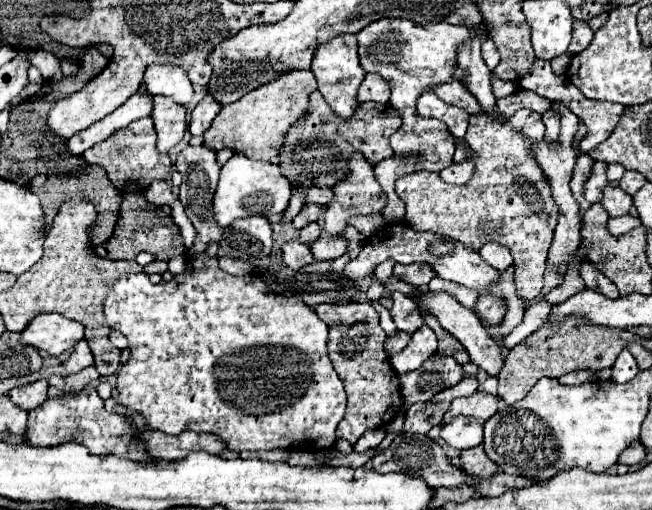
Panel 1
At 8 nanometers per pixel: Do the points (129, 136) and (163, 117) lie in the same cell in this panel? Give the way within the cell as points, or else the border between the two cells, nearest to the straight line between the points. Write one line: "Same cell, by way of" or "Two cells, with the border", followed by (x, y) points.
Two cells, with the border (151, 116), (157, 133), (158, 151), (160, 153), (168, 152)

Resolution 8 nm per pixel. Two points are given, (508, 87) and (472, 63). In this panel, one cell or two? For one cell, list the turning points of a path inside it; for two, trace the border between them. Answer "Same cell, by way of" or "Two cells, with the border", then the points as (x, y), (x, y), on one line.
Two cells, with the border (493, 72), (491, 76), (492, 93), (494, 93), (494, 95), (497, 98)

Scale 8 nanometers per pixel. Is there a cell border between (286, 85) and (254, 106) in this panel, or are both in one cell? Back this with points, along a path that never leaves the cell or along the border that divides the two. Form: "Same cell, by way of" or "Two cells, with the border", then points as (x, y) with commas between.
Same cell, by way of (273, 96)

